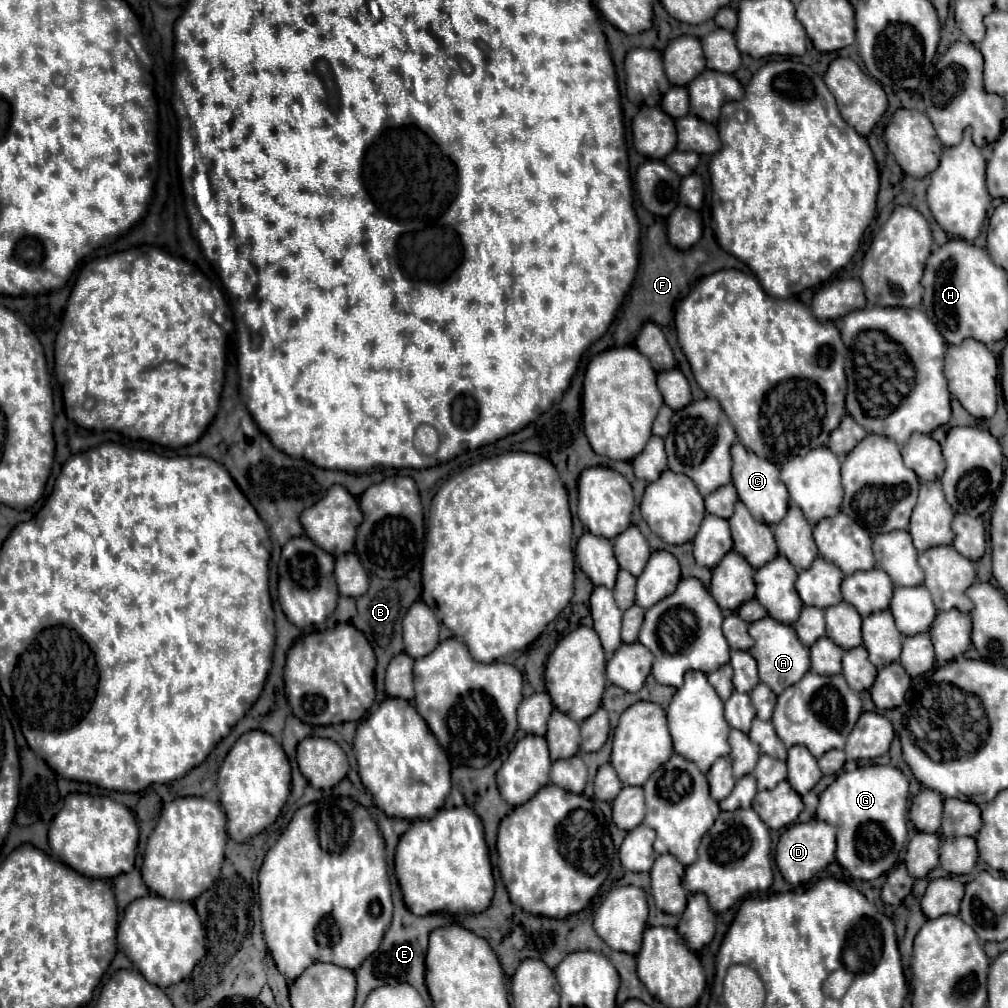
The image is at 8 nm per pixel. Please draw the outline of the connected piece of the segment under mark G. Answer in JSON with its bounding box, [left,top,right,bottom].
[817,766,909,880]

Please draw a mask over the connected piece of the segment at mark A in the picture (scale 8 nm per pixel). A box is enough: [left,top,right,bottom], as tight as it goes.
[749,616,811,694]

